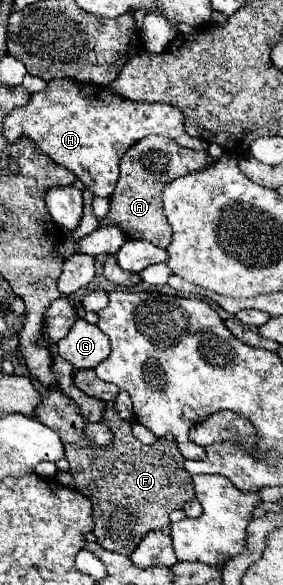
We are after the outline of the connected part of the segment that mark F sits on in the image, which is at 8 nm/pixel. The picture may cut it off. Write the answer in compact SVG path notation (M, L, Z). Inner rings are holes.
M42 392L42 402L34 416L60 436L76 488L92 502L92 532L102 548L130 556L148 532L164 530L170 534L170 512L184 508L188 500L196 498L192 476L184 468L184 458L172 434L158 438L150 446L140 444L132 436L134 420L120 420L114 408L108 406L104 410L104 424L112 430L114 442L108 448L94 448L84 444L84 420L78 406L62 392Z

